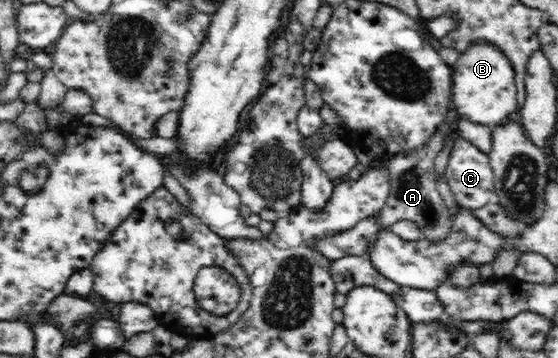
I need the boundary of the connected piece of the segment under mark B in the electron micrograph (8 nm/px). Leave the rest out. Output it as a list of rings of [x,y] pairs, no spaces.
[[[473,43],[467,51],[461,53],[459,62],[451,67],[454,71],[451,102],[461,119],[492,128],[517,116],[519,106],[514,71],[497,47]]]

